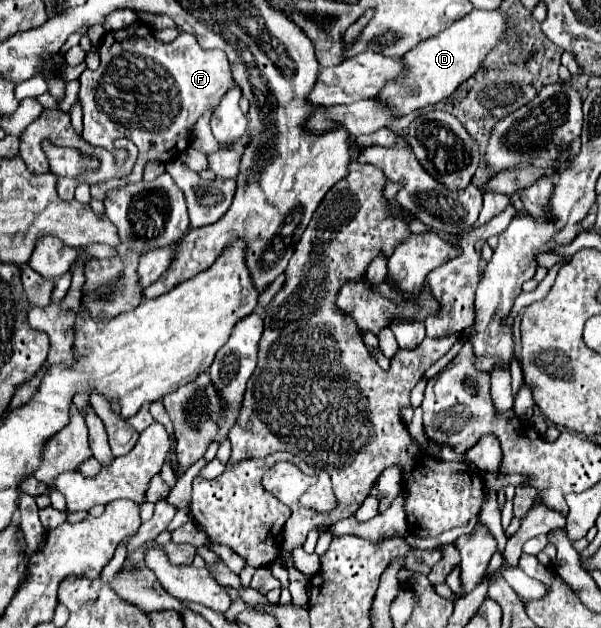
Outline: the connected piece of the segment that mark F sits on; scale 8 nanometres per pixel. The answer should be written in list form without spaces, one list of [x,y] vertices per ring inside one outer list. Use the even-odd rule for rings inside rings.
[[[137,22],[131,24],[129,28],[107,32],[103,36],[99,54],[101,54],[99,68],[97,70],[87,68],[79,78],[81,82],[79,98],[83,102],[83,138],[87,138],[89,144],[103,146],[107,150],[113,146],[115,138],[129,138],[139,148],[139,160],[127,178],[115,178],[91,186],[91,198],[103,202],[107,190],[115,190],[115,186],[127,186],[131,182],[139,182],[147,162],[157,160],[165,164],[169,160],[179,158],[179,154],[185,152],[189,146],[189,138],[195,130],[197,120],[207,110],[215,110],[215,106],[219,106],[219,98],[223,98],[223,94],[227,94],[227,90],[235,86],[235,80],[231,74],[231,64],[227,62],[227,54],[223,54],[223,50],[205,50],[199,46],[197,38],[187,32],[181,32],[179,38],[175,38],[171,44],[163,44],[155,40],[153,30],[147,24],[137,24]]]

